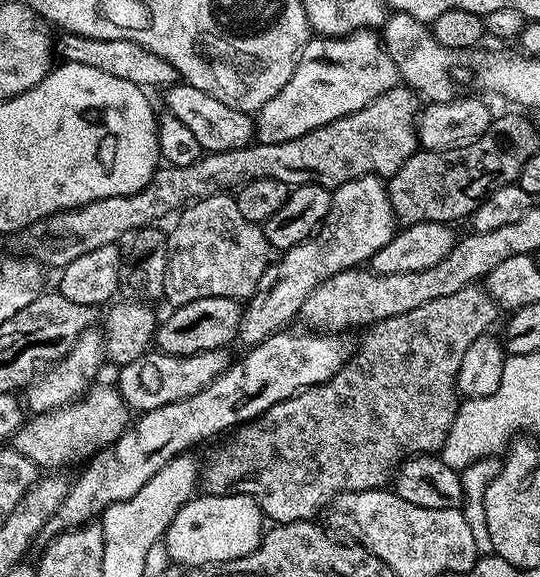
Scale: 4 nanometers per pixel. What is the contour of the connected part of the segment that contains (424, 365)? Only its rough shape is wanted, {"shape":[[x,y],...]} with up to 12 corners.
{"shape":[[486,286],[371,324],[351,360],[242,424],[209,495],[272,524],[442,448]]}

